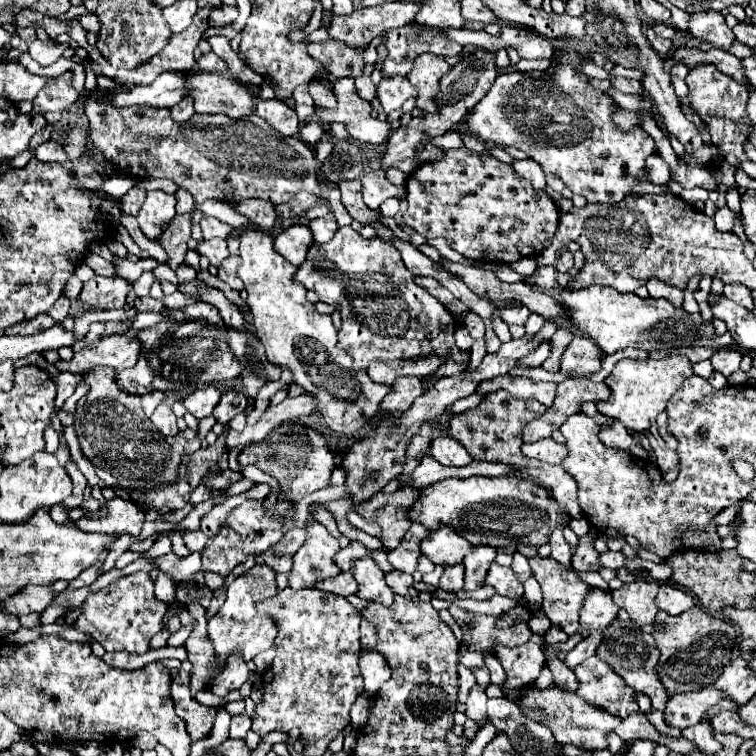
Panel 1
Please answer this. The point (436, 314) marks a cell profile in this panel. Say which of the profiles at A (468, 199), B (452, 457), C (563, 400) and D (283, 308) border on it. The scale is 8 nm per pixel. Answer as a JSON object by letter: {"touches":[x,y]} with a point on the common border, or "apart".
{"A":"apart","B":"apart","C":"apart","D":{"touches":[347,353]}}

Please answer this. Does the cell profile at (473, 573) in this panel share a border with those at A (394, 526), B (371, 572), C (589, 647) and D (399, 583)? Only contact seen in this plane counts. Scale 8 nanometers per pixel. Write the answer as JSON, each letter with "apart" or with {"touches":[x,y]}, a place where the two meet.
{"A":"apart","B":"apart","C":"apart","D":"apart"}

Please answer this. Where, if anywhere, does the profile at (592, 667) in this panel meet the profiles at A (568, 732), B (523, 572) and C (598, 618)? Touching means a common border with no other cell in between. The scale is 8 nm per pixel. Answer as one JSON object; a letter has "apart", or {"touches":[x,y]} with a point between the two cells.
{"A":{"touches":[596,706]},"B":"apart","C":"apart"}

